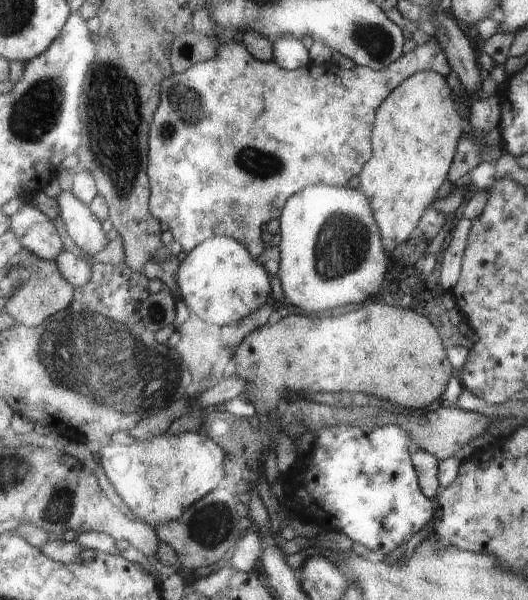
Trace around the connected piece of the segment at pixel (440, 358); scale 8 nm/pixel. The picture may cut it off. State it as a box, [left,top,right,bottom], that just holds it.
[233,303,451,414]

